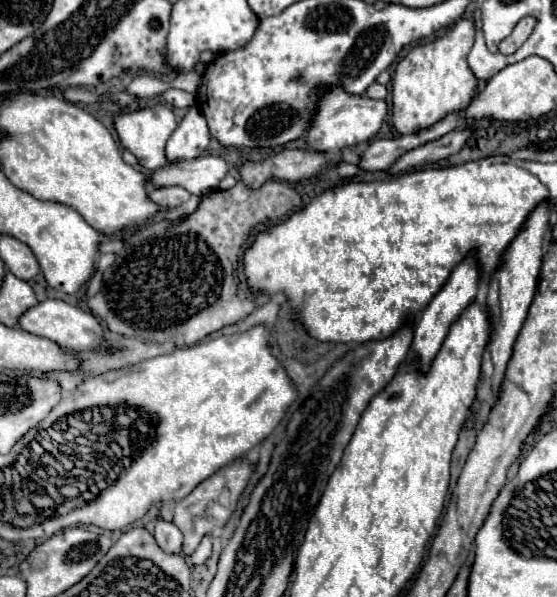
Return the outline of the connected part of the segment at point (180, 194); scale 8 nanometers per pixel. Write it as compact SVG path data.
M161 187L161 189L153 189L149 193L149 199L161 207L177 207L181 203L185 203L191 195L181 189L181 187Z

